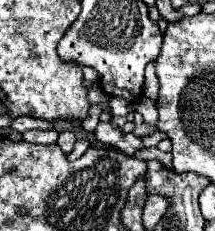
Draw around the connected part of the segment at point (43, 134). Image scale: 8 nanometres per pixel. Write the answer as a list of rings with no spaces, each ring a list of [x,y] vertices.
[[[26,130],[22,134],[26,142],[38,142],[38,144],[54,144],[58,138],[56,130]]]

